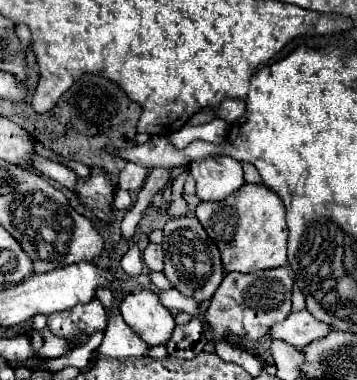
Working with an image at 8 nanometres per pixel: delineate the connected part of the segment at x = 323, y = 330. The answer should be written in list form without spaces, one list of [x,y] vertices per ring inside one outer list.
[[[308,310],[292,312],[286,320],[280,324],[274,324],[270,328],[272,338],[288,340],[290,344],[296,344],[298,348],[304,348],[312,344],[314,340],[320,340],[332,332],[332,326],[326,322],[316,320]]]

